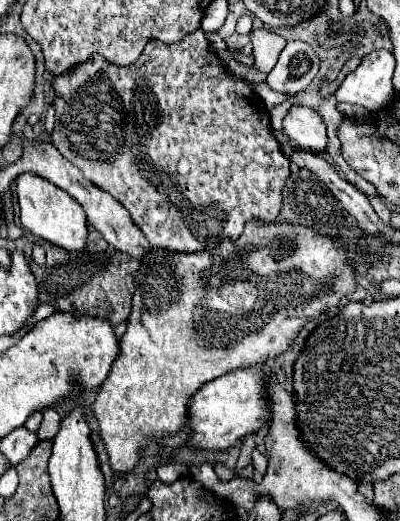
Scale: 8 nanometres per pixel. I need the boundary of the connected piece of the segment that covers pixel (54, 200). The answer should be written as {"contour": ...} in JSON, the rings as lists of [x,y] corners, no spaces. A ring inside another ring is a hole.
{"contour":[[[35,174],[17,176],[17,201],[21,208],[21,224],[37,238],[43,238],[51,244],[57,244],[67,250],[79,250],[87,242],[87,218],[83,208],[75,198],[71,198],[59,186],[39,178]]]}

